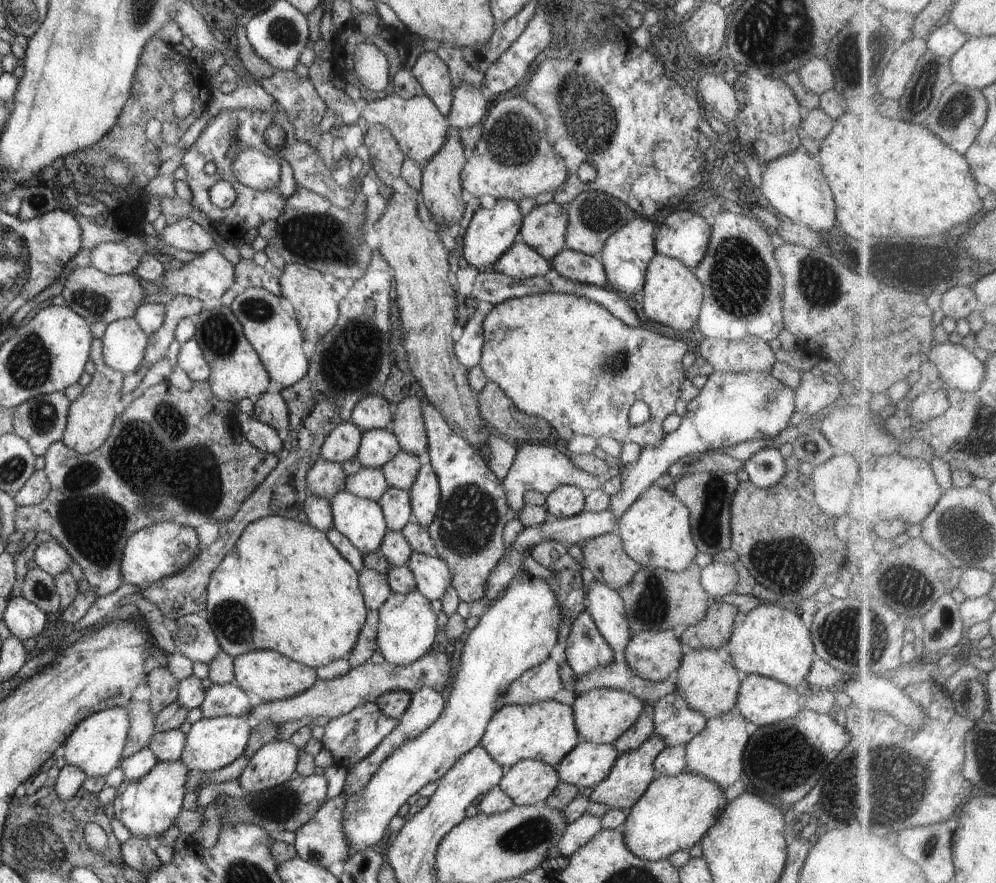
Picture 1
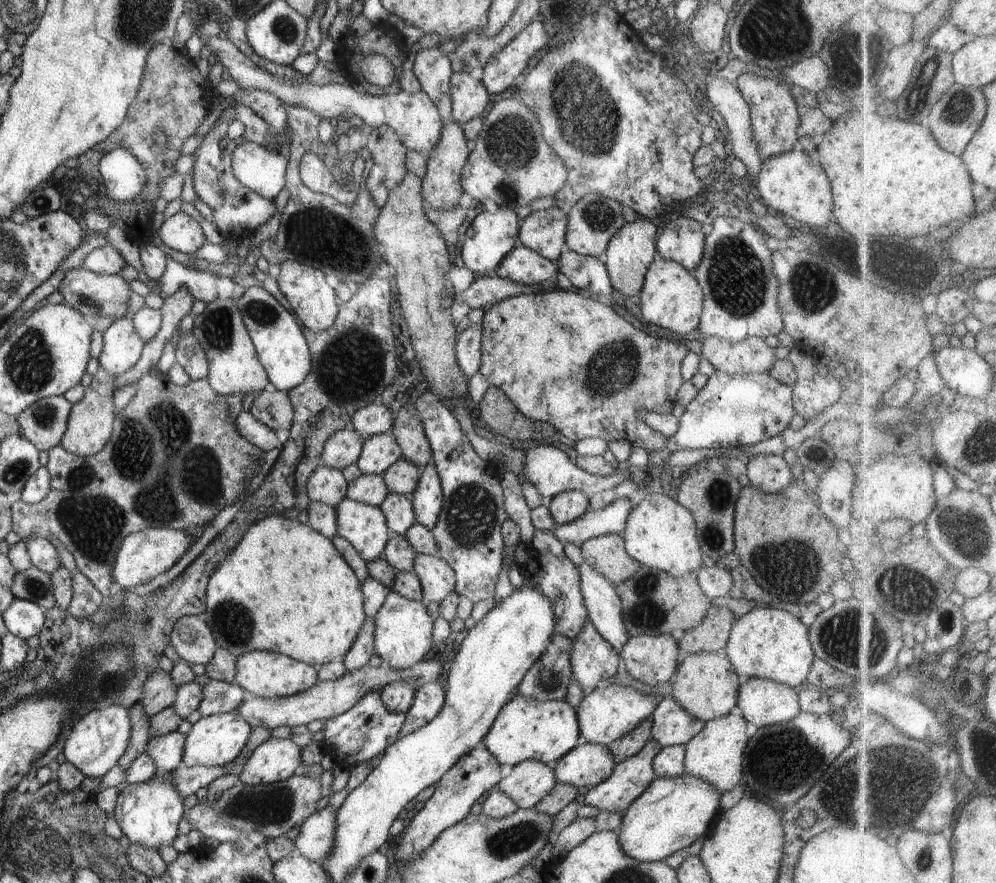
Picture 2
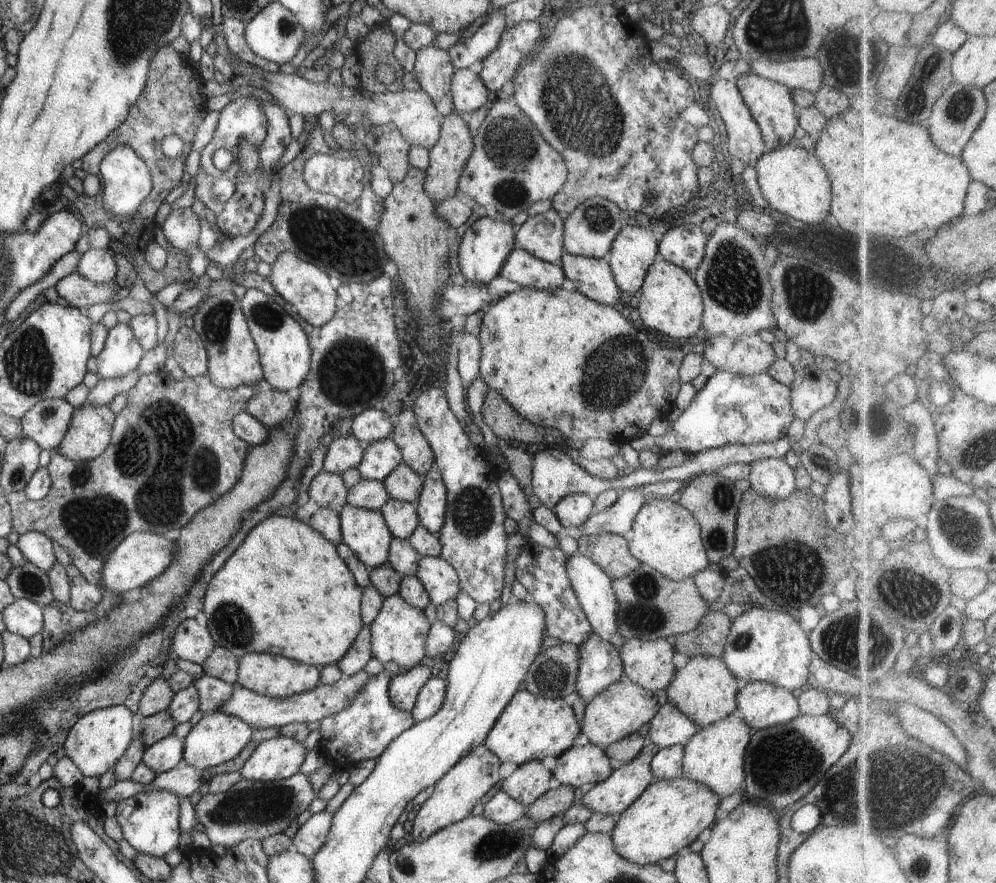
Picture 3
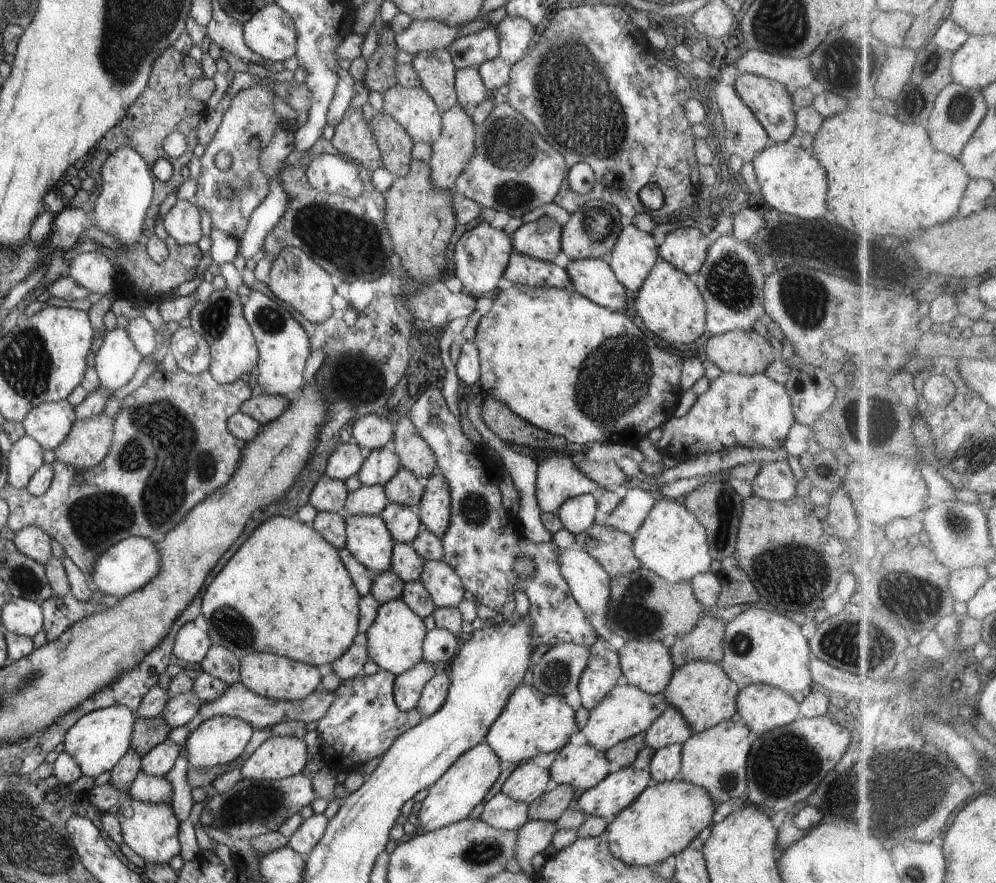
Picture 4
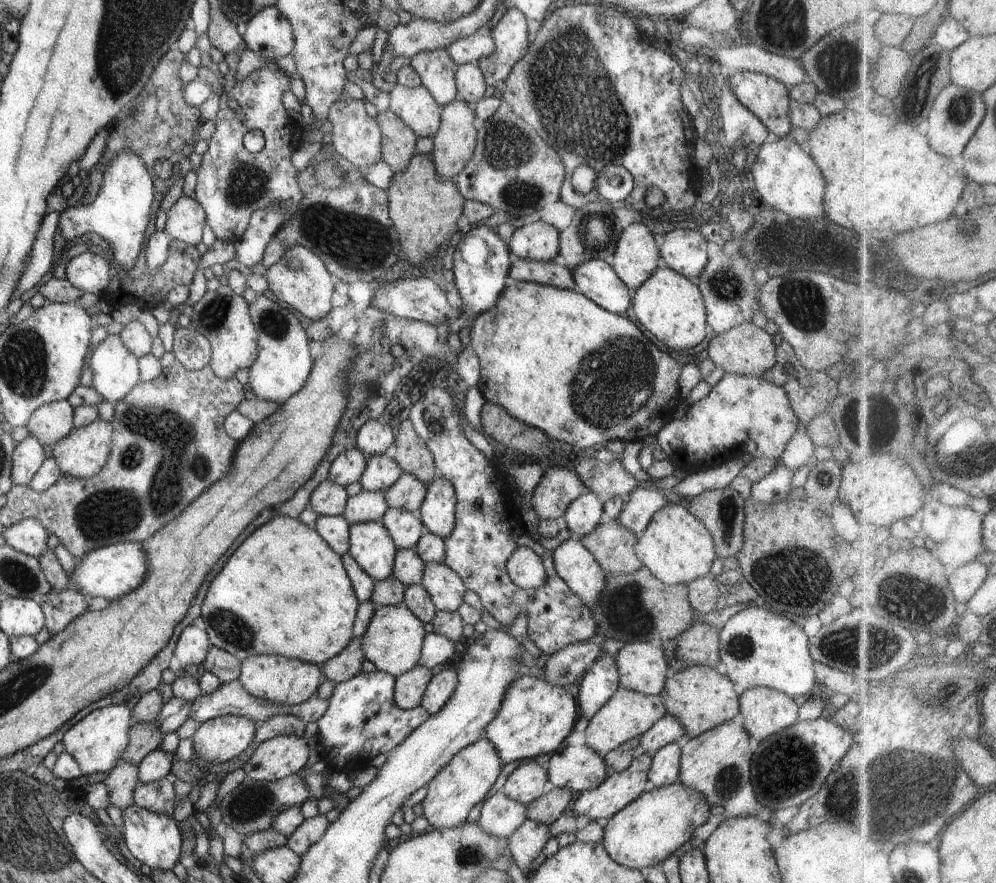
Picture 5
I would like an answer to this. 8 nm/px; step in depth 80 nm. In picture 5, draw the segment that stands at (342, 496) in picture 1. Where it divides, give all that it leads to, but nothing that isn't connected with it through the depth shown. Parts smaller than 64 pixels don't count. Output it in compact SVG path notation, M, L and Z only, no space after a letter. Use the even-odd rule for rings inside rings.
M360 521L349 526L349 553L375 581L393 574L397 546L378 521Z

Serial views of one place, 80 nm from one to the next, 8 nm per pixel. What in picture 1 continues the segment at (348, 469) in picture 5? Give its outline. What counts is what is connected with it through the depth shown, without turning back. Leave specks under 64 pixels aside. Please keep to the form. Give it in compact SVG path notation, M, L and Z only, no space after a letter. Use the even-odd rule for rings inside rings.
M352 420L337 424L324 439L319 450L320 456L340 464L356 457L362 433L361 428Z

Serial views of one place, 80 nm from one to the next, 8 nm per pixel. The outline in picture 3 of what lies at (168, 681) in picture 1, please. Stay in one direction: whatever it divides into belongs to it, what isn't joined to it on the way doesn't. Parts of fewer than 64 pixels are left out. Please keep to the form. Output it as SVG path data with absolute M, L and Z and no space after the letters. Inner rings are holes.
M163 676L155 678L144 689L140 697L138 717L149 717L166 711L174 695L175 692L172 690L168 679L164 679Z

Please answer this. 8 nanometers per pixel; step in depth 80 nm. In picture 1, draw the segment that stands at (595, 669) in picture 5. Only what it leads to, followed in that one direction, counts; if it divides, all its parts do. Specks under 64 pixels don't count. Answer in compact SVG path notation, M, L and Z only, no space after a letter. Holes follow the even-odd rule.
M587 610L573 620L565 653L570 668L578 676L615 660L613 650L600 634L595 620Z

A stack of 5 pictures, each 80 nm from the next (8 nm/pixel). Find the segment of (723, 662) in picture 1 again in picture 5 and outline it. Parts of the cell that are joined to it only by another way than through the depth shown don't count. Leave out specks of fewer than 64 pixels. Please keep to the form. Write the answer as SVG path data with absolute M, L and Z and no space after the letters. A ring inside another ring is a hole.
M692 665L666 679L661 694L667 713L676 717L685 728L687 739L731 721L739 712L739 693L735 684L716 668Z

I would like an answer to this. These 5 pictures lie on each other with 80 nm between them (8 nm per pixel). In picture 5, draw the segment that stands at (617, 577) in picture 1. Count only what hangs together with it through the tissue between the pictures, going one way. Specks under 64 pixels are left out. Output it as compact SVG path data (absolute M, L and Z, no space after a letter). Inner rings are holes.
M615 520L606 524L600 522L600 524L596 525L596 528L592 529L592 532L578 539L583 544L583 547L591 552L595 561L602 567L602 570L605 570L606 574L630 574L643 566L636 552L638 536L622 527Z

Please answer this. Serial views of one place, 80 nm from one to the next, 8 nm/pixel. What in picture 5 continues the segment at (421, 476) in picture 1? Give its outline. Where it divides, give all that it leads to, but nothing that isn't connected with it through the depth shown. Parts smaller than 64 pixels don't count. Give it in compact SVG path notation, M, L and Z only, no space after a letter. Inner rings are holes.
M440 477L429 483L420 508L425 530L445 539L456 524L456 503L455 490L448 479Z

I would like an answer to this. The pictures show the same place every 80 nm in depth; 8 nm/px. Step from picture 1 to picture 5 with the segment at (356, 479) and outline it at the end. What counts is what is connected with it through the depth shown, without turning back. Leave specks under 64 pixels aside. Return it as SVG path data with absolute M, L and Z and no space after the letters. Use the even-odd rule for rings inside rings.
M362 489L358 494L348 497L343 515L350 524L360 521L378 521L388 507L382 491Z

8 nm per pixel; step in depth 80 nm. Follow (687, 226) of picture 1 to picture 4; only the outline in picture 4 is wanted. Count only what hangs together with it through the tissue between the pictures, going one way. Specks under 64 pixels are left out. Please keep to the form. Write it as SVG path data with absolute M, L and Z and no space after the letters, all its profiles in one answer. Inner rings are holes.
M677 228L658 247L660 258L687 275L697 273L707 257L709 244L698 228Z

